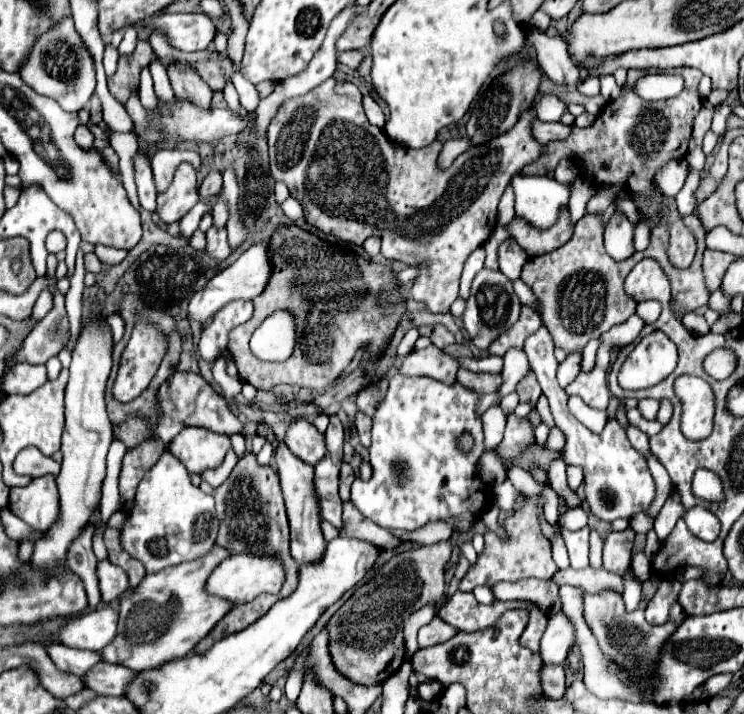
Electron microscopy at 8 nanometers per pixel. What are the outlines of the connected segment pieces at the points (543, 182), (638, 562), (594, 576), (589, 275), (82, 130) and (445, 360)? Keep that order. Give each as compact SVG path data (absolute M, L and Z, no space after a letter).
M517 172L517 174L513 174L509 186L515 192L515 216L525 218L527 222L531 222L537 228L553 226L553 222L557 220L559 208L567 206L567 202L569 202L569 188L567 188L567 184L561 184L561 182L551 180L547 176L529 176L529 174Z
M637 550L637 552L633 554L633 572L635 572L639 578L645 578L645 574L649 574L649 570L651 570L649 560L645 558L643 550Z
M603 566L598 569L585 568L585 570L573 570L567 568L559 572L553 578L557 584L571 584L571 586L581 586L585 592L601 592L601 590L613 590L613 592L623 593L624 583L618 574L607 572Z
M585 214L575 224L575 232L565 246L561 246L549 254L541 254L539 258L531 258L523 266L521 278L537 296L537 314L541 316L541 322L549 330L557 348L561 348L565 354L581 352L589 340L599 338L611 326L621 324L629 316L635 314L637 302L625 294L623 280L627 278L627 274L633 270L633 266L641 258L655 258L661 264L661 268L665 270L665 274L671 280L671 296L681 310L693 312L707 304L711 292L705 286L703 268L701 268L703 250L705 250L705 230L695 214L681 216L681 220L695 234L695 240L697 240L695 260L685 270L675 268L667 256L667 248L669 248L667 222L659 222L651 230L647 250L635 252L631 258L621 260L621 262L613 260L605 252L605 246L603 246L603 228L605 226L603 226L603 216L599 216L599 214Z
M81 124L77 130L75 130L75 142L81 146L81 148L93 148L93 134L89 130L89 124Z
M435 344L423 348L423 350L413 350L405 362L409 362L409 376L431 376L437 378L439 382L449 382L453 384L457 370L459 370L459 362L445 354L443 350L439 350Z

